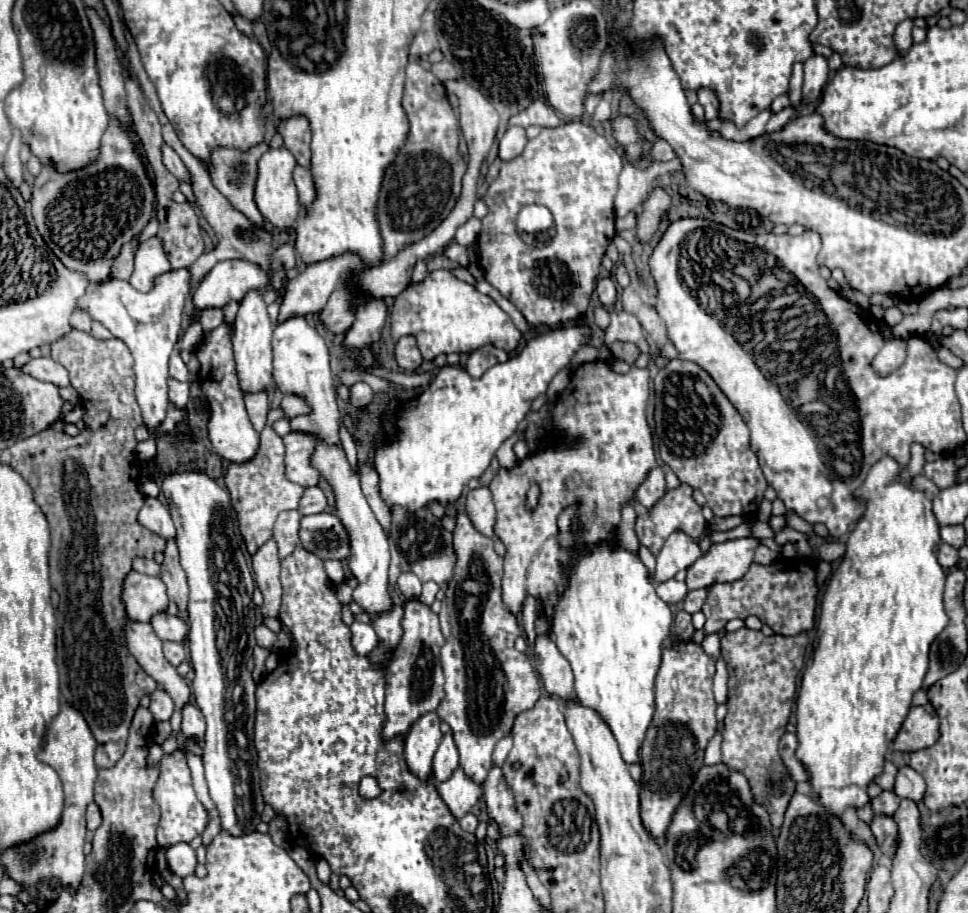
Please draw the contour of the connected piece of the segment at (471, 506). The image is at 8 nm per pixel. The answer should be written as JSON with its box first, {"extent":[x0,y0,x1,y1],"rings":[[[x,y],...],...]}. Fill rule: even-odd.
{"extent":[466,487,496,537],"rings":[[[478,487],[478,489],[470,489],[468,497],[466,497],[466,511],[474,523],[474,527],[492,537],[494,535],[494,523],[496,523],[496,507],[494,507],[494,499],[490,495],[488,487]]]}

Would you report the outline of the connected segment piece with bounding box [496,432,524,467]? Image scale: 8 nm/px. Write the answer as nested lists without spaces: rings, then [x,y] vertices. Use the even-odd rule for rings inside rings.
[[[516,432],[500,446],[496,453],[496,458],[502,467],[514,467],[516,465],[516,455],[514,455],[513,446],[518,440],[523,439],[524,432]]]

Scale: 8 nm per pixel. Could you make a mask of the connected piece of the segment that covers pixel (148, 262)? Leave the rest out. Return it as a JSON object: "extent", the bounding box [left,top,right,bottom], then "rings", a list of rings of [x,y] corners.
{"extent":[128,237,170,291],"rings":[[[152,237],[144,245],[140,245],[136,259],[134,259],[134,273],[128,279],[128,283],[138,291],[150,291],[152,279],[166,271],[170,271],[168,257],[166,257],[160,241],[156,237]]]}

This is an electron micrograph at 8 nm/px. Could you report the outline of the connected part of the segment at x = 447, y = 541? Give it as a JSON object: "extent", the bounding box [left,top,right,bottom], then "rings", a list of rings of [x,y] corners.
{"extent":[388,507,454,585],"rings":[[[392,507],[392,523],[388,531],[390,543],[390,585],[396,585],[396,579],[402,571],[412,571],[420,577],[420,581],[436,581],[444,585],[450,581],[454,573],[454,549],[452,549],[452,533],[448,533],[440,519],[434,517],[428,509],[410,511],[406,507]]]}

